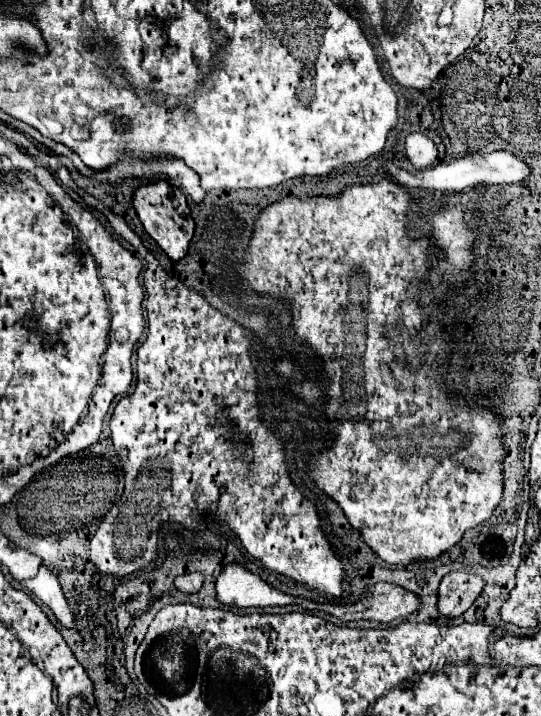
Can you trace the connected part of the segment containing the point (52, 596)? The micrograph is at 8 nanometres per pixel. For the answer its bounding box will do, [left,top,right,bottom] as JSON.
[22,566,78,630]

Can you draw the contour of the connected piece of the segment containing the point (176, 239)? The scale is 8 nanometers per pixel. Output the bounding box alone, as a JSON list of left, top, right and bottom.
[132,180,194,260]

